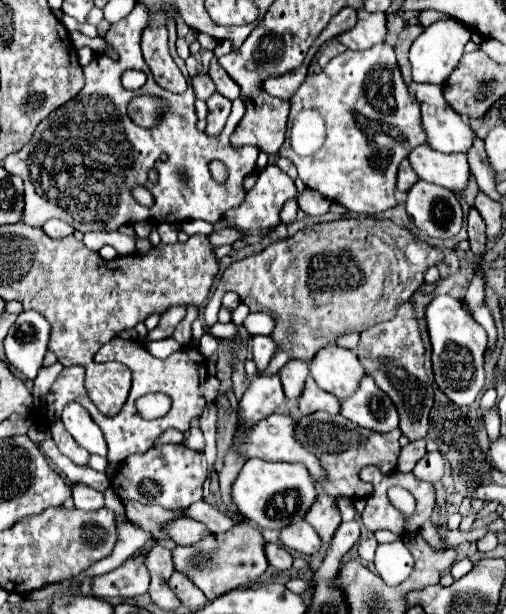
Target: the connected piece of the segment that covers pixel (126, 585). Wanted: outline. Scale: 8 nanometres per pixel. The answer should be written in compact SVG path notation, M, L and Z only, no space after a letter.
M149 540L143 546L143 552L135 558L129 558L119 568L93 578L93 594L101 598L133 598L149 590L149 570L145 566L145 556L153 548L155 540Z

